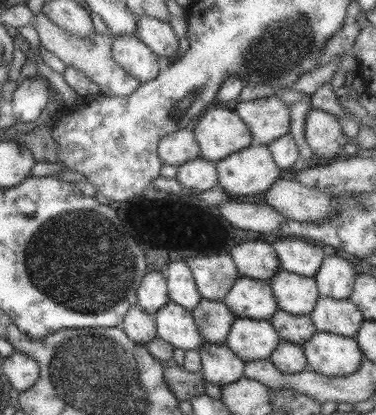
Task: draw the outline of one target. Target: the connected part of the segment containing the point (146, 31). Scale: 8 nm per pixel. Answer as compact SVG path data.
M136 16L134 35L162 61L174 55L179 48L179 37L175 36L172 28L152 16Z

